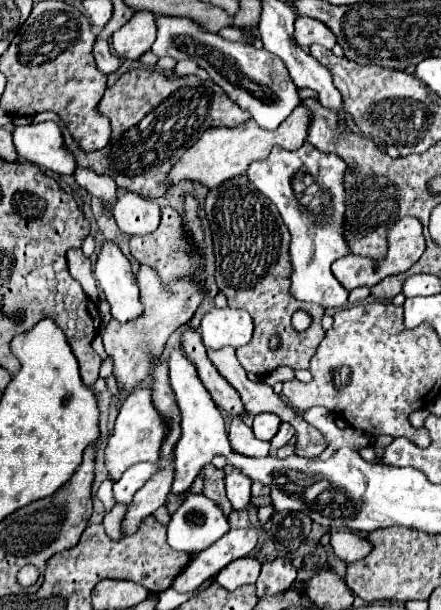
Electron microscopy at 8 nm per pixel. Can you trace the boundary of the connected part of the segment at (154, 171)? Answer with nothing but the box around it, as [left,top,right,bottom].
[32,68,250,198]

